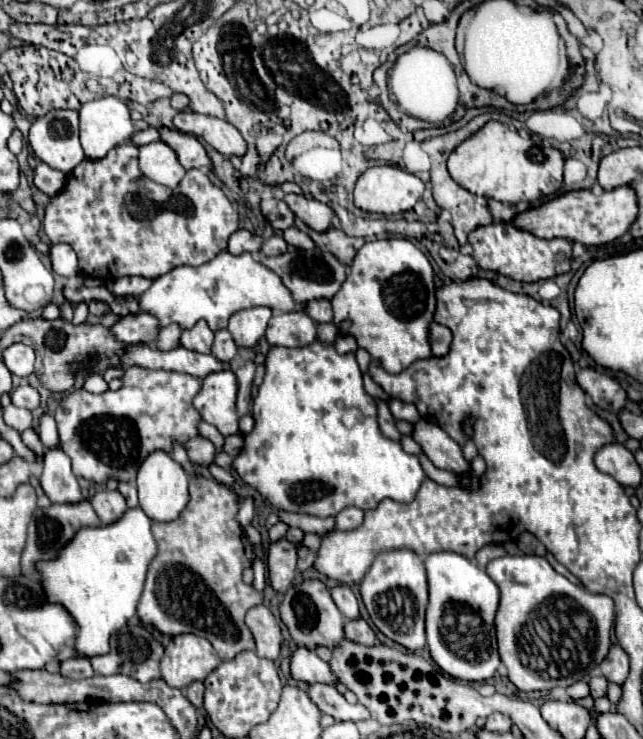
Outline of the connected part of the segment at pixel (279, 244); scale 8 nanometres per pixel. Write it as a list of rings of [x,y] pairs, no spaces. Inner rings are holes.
[[[272,236],[272,238],[264,240],[262,250],[260,250],[260,254],[264,254],[264,256],[278,256],[284,252],[286,252],[286,242],[282,236]]]

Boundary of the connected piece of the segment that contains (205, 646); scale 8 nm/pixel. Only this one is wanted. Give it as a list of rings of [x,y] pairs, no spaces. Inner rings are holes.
[[[178,634],[164,650],[160,672],[168,686],[182,690],[194,680],[204,680],[218,666],[220,658],[206,638]]]

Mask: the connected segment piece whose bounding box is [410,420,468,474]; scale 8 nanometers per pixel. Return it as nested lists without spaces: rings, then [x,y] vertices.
[[[418,420],[410,436],[420,444],[424,454],[436,468],[458,474],[468,470],[468,462],[464,460],[460,446],[440,426],[428,420]]]

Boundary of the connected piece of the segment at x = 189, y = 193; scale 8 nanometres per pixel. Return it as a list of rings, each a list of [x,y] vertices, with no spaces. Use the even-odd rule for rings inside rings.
[[[120,144],[104,156],[104,160],[84,160],[68,174],[66,186],[50,198],[43,219],[43,229],[52,244],[64,242],[78,254],[78,270],[90,278],[104,282],[122,276],[158,278],[176,266],[200,266],[226,250],[228,236],[238,230],[238,212],[226,194],[210,182],[206,172],[188,170],[184,180],[174,188],[166,188],[148,180],[138,168],[138,146]]]

